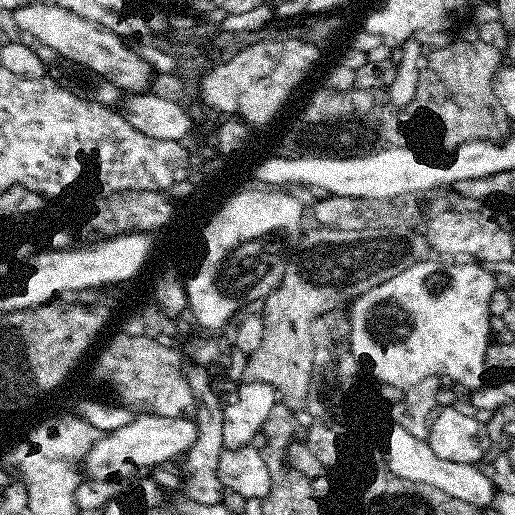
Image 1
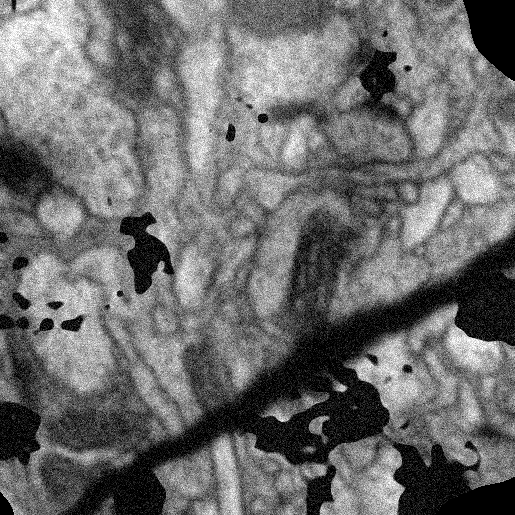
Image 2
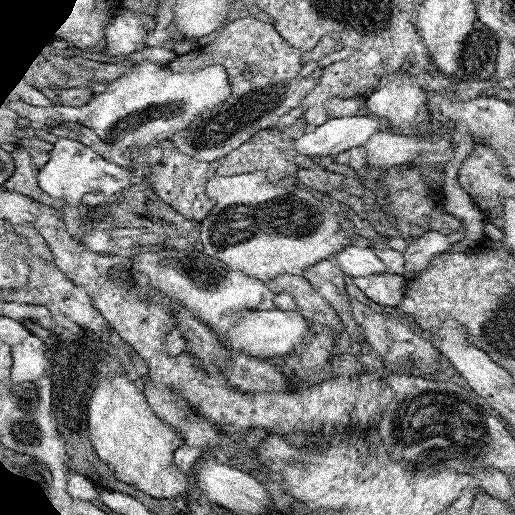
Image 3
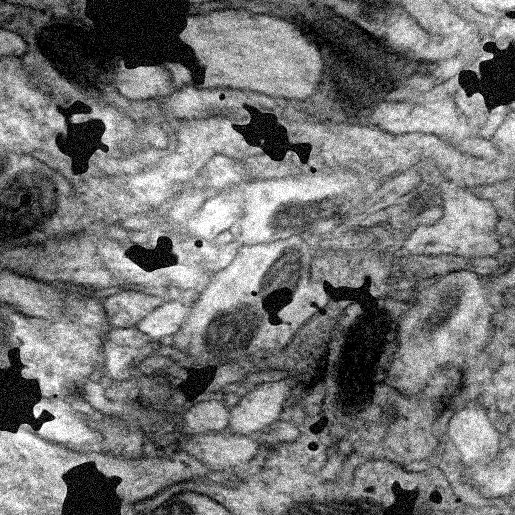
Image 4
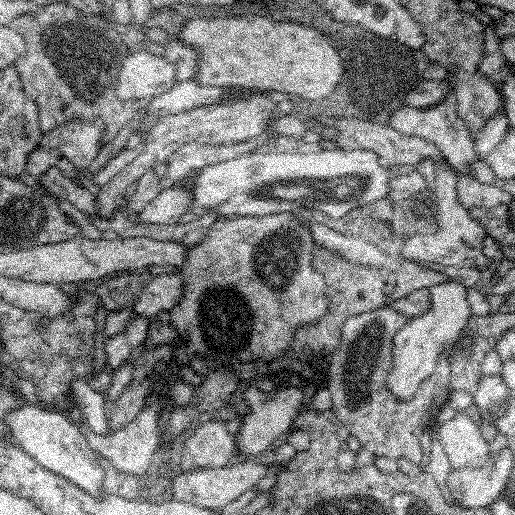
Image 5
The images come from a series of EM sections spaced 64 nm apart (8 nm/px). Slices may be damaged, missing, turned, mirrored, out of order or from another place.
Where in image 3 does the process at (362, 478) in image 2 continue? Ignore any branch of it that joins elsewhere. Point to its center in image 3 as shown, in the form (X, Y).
(38, 73)

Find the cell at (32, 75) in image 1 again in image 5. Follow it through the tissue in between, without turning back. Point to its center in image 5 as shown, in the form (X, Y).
(2, 46)

